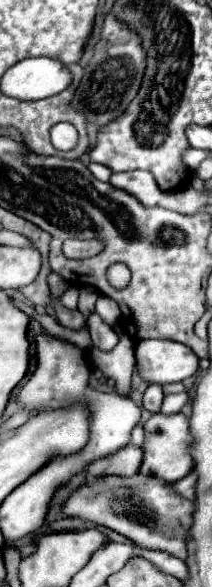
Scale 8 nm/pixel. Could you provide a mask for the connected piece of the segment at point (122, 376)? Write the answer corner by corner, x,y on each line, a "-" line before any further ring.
117,330
118,344
108,351
90,351
90,361
94,367
102,371
104,377
114,377
116,381
116,393
122,397
128,397
130,383
132,383
132,371
136,367
134,343
130,336
123,330

